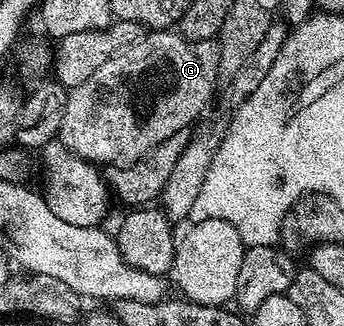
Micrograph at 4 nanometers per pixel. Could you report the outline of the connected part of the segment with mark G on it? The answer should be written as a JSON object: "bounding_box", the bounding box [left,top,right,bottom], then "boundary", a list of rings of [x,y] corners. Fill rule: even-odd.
{"bounding_box":[60,29,219,168],"boundary":[[[173,29],[152,30],[112,55],[84,84],[67,93],[60,137],[72,153],[86,162],[107,162],[110,168],[141,162],[176,132],[190,130],[201,119],[198,117],[205,112],[214,89],[219,86],[218,48],[213,41],[190,42]]]}

